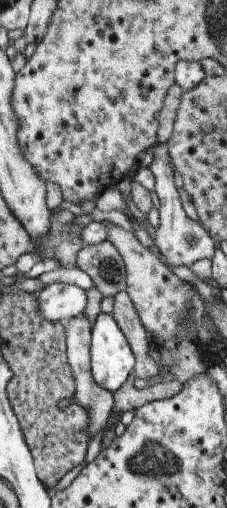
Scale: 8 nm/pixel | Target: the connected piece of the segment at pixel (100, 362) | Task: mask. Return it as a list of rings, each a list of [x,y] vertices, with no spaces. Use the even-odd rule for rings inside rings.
[[[100,313],[92,325],[90,361],[95,383],[113,394],[134,371],[135,355],[112,314]]]

